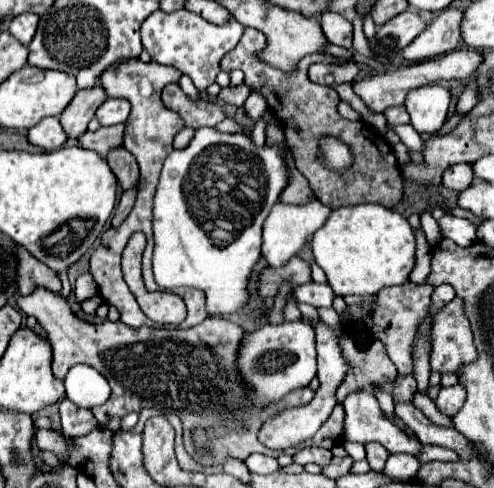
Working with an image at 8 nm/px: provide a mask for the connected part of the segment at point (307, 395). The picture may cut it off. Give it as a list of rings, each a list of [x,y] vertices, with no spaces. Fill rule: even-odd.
[[[43,287],[35,289],[27,297],[19,297],[17,307],[23,313],[31,313],[47,331],[53,345],[55,377],[65,377],[69,367],[75,363],[85,363],[95,367],[109,381],[111,397],[103,405],[91,409],[101,425],[105,425],[109,417],[125,417],[125,407],[127,413],[131,413],[141,411],[145,405],[153,405],[153,399],[173,399],[173,413],[183,421],[187,435],[195,425],[215,427],[233,415],[241,417],[243,423],[243,429],[235,431],[235,457],[247,459],[251,453],[267,453],[277,457],[281,451],[269,451],[257,439],[261,423],[277,411],[309,403],[315,395],[315,391],[307,385],[287,393],[287,397],[275,405],[271,403],[269,409],[253,409],[251,399],[247,399],[251,393],[247,393],[249,389],[243,383],[237,367],[237,355],[245,331],[227,319],[207,317],[189,329],[131,329],[119,321],[89,323],[71,311],[63,295]]]

